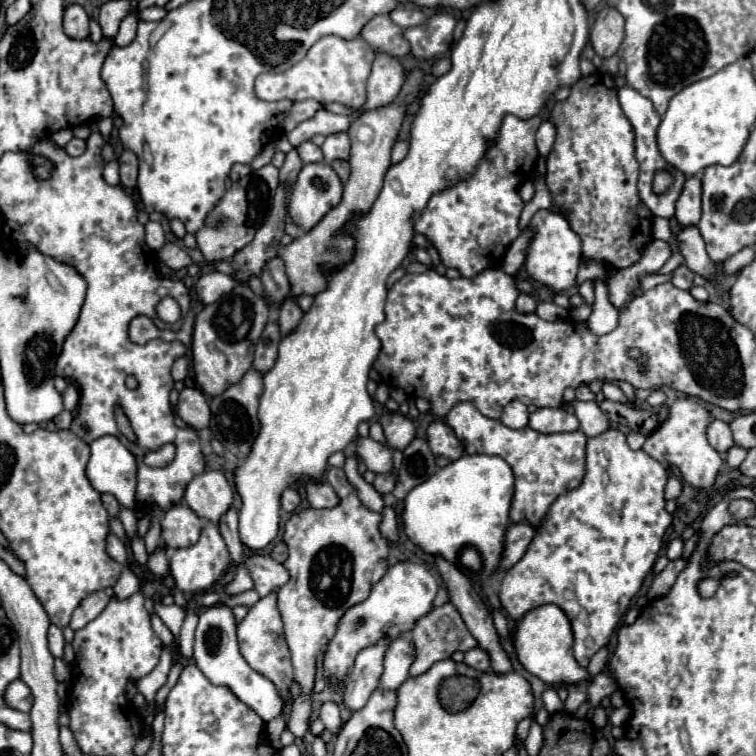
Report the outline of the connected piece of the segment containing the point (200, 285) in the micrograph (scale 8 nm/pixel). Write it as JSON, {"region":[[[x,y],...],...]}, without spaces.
{"region":[[[209,272],[205,276],[201,276],[195,284],[197,296],[203,304],[213,304],[217,302],[223,294],[229,294],[239,282],[223,272]]]}

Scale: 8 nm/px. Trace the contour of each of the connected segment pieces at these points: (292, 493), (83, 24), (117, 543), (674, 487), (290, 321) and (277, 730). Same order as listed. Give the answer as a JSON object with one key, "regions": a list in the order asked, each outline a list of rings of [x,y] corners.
{"regions":[[[[287,488],[287,490],[281,494],[281,508],[283,508],[283,512],[291,514],[291,512],[295,510],[295,506],[299,504],[299,500],[301,500],[299,490],[297,490],[297,488]]],[[[77,4],[65,8],[65,18],[63,18],[63,28],[65,34],[73,40],[85,40],[89,36],[89,16],[85,10]]],[[[109,534],[107,536],[107,554],[119,562],[119,564],[125,564],[127,562],[127,550],[123,546],[123,542],[115,536],[115,534]]],[[[669,476],[667,486],[665,486],[665,500],[675,500],[675,498],[679,498],[681,490],[683,490],[681,480],[679,480],[677,476]]],[[[287,296],[281,306],[279,306],[279,326],[281,326],[281,332],[283,336],[289,334],[301,320],[303,316],[303,310],[297,306],[295,298],[293,296]]],[[[283,713],[277,718],[266,723],[266,733],[268,740],[270,741],[270,745],[272,745],[275,749],[280,750],[282,748],[280,737],[285,728],[286,722],[284,720]]]]}

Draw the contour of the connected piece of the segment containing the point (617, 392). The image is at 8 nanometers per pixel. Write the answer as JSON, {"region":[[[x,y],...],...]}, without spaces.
{"region":[[[605,382],[601,392],[605,394],[607,400],[615,400],[615,402],[625,402],[625,394],[621,392],[621,388],[615,382]]]}

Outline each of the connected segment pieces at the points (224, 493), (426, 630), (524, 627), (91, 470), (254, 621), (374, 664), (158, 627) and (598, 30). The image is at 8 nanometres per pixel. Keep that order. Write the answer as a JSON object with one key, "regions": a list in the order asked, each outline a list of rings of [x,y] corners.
{"regions":[[[[205,470],[187,484],[185,502],[203,522],[213,522],[217,526],[221,516],[233,506],[233,488],[223,472]]],[[[447,602],[441,608],[433,608],[427,616],[423,616],[421,620],[417,620],[417,624],[413,628],[413,644],[415,644],[415,650],[417,650],[417,658],[415,658],[409,674],[411,676],[419,676],[419,674],[427,672],[435,662],[451,658],[451,654],[455,650],[467,652],[467,650],[475,648],[477,640],[467,630],[467,626],[465,626],[461,614],[457,612],[457,608],[451,602]]],[[[555,604],[539,606],[523,616],[513,638],[519,662],[537,678],[547,684],[577,684],[589,678],[587,668],[583,668],[573,656],[573,630],[569,616]]],[[[101,436],[91,444],[91,458],[87,462],[87,478],[91,486],[101,494],[113,494],[123,508],[135,508],[135,490],[137,490],[137,460],[135,456],[115,438]]],[[[275,592],[261,598],[257,604],[249,608],[249,614],[237,624],[237,640],[239,640],[241,656],[247,660],[247,664],[255,672],[269,678],[279,688],[279,692],[285,696],[291,684],[291,657],[289,648],[285,644],[285,636],[283,636],[283,622],[277,612]]],[[[373,644],[357,654],[355,666],[349,674],[349,682],[345,684],[345,692],[343,692],[345,706],[349,706],[353,712],[363,708],[371,692],[379,688],[387,648],[389,644]]],[[[151,614],[151,626],[153,626],[153,632],[161,638],[161,642],[163,642],[165,646],[169,646],[171,640],[173,640],[173,634],[171,634],[171,630],[163,624],[163,620],[161,620],[157,614]]],[[[605,6],[603,10],[599,10],[593,24],[593,50],[601,58],[609,58],[619,50],[623,36],[623,16],[619,14],[619,10],[613,6]]]]}

